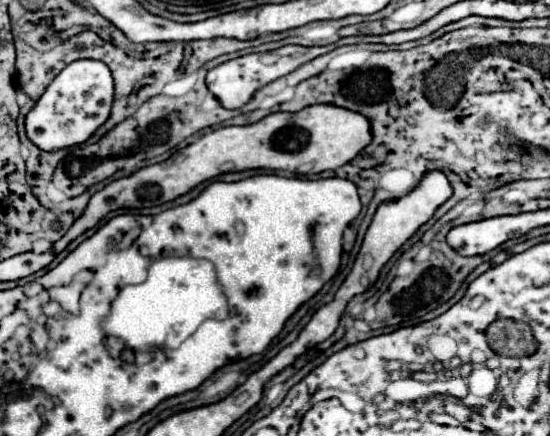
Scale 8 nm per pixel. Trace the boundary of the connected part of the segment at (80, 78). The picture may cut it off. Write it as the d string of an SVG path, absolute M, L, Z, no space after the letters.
M79 59L67 65L37 99L35 107L25 117L25 131L33 145L43 151L57 151L63 147L87 141L97 127L101 127L111 111L113 77L105 63L93 59Z

